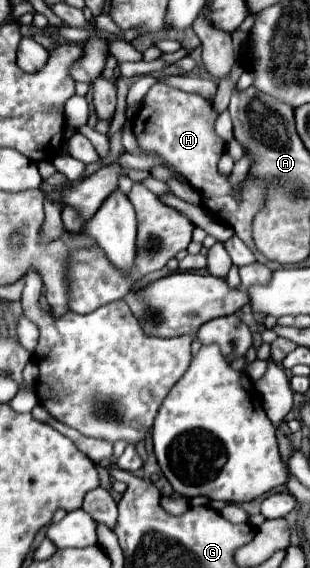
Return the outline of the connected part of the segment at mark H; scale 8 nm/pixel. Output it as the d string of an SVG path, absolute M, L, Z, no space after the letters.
M156 83L146 93L142 109L138 111L138 115L134 119L132 131L134 131L138 145L144 151L160 153L160 157L166 163L176 167L176 171L180 171L188 179L188 183L202 193L202 199L204 199L202 203L212 215L216 215L222 221L232 219L232 221L224 221L224 223L228 223L236 231L236 235L250 247L250 251L254 253L258 263L274 267L262 253L258 253L258 249L254 247L254 241L252 241L252 217L258 213L258 209L264 203L264 185L260 181L254 181L248 177L242 187L244 199L240 203L234 201L228 177L222 177L216 169L216 165L222 157L222 149L224 149L222 139L214 133L216 117L218 115L214 113L212 105L198 93L186 93L180 89L172 89L164 83Z

